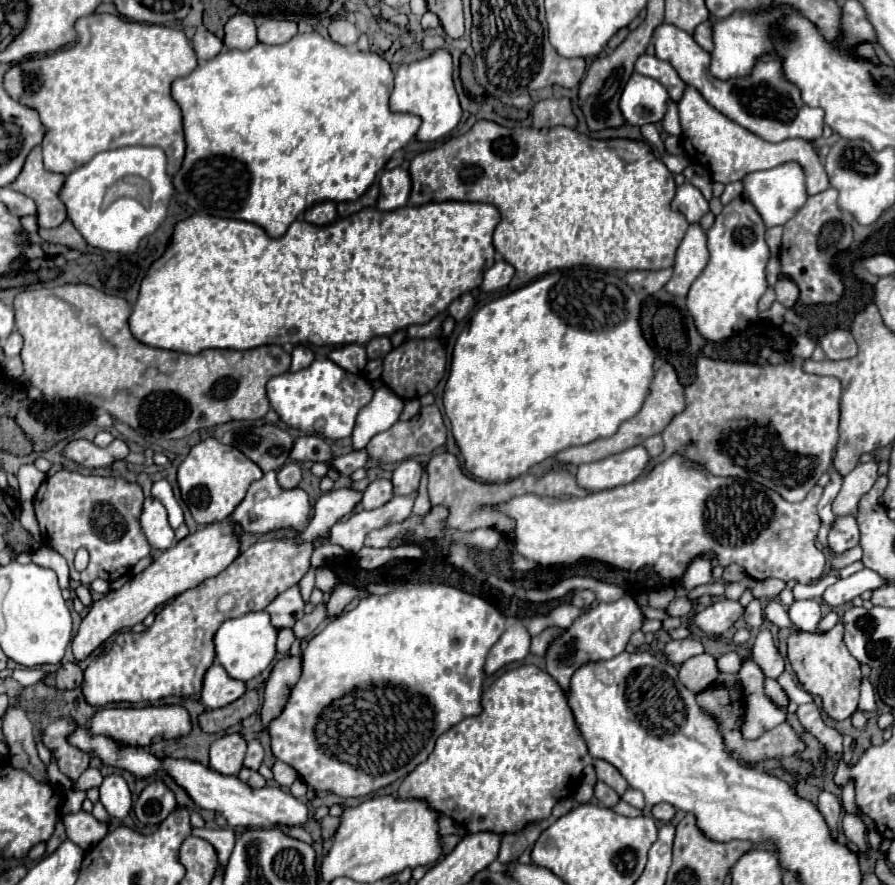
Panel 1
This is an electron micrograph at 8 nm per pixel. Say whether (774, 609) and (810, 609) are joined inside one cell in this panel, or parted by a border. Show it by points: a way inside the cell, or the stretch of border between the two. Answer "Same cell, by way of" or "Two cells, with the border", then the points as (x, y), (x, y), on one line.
Two cells, with the border (787, 608), (791, 622), (793, 622), (795, 626), (798, 626), (803, 632)

